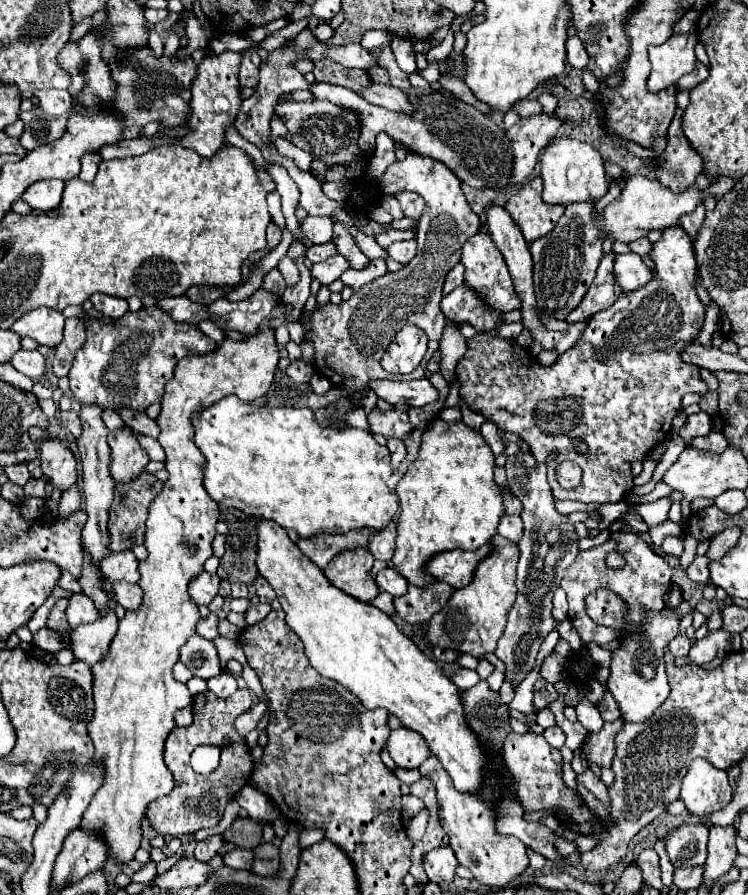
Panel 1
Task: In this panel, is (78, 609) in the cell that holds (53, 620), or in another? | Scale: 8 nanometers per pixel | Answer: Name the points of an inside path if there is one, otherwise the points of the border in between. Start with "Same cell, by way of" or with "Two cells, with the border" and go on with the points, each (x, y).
Two cells, with the border (69, 598), (69, 605), (66, 609), (65, 616), (68, 625), (71, 627), (71, 630)

